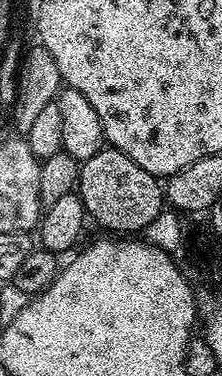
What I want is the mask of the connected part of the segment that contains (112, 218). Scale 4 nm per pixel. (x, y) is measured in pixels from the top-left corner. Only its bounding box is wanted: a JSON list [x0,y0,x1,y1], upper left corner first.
[76,149,164,233]

